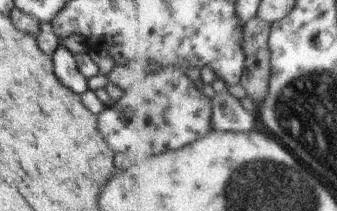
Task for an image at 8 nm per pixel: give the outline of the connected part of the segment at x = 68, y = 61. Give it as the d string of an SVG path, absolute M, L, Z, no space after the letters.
M64 46L56 48L53 54L53 66L54 74L60 80L60 84L64 84L78 95L88 90L87 78L80 72L75 55L68 48Z

